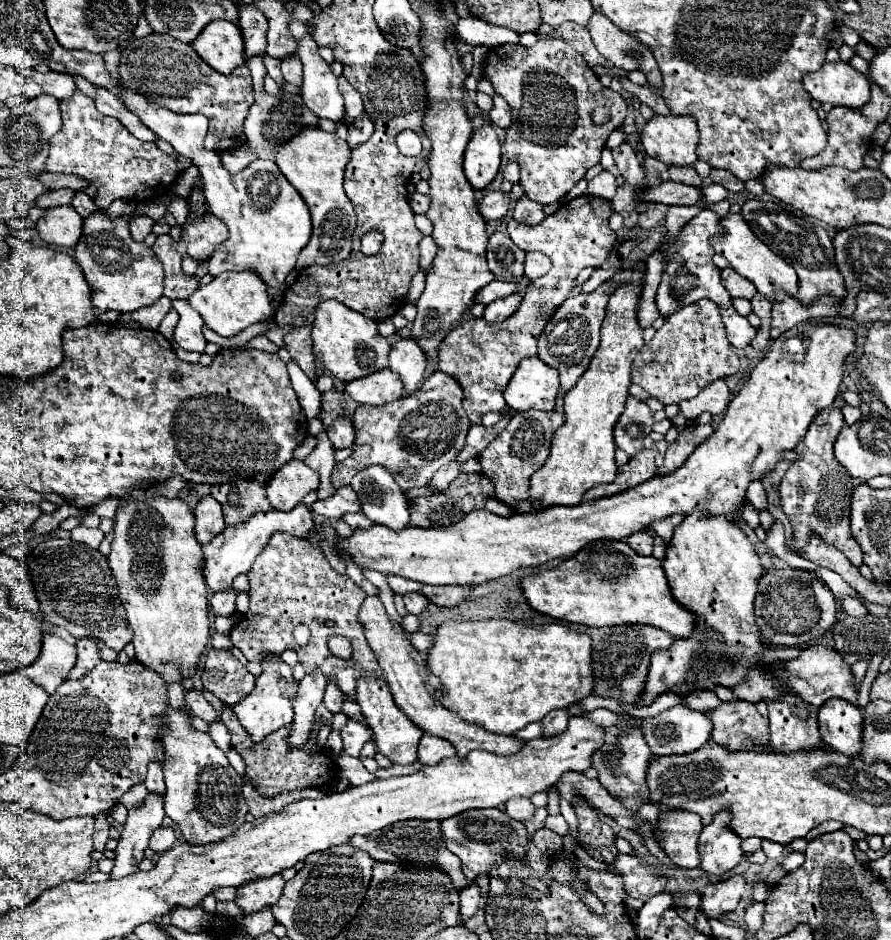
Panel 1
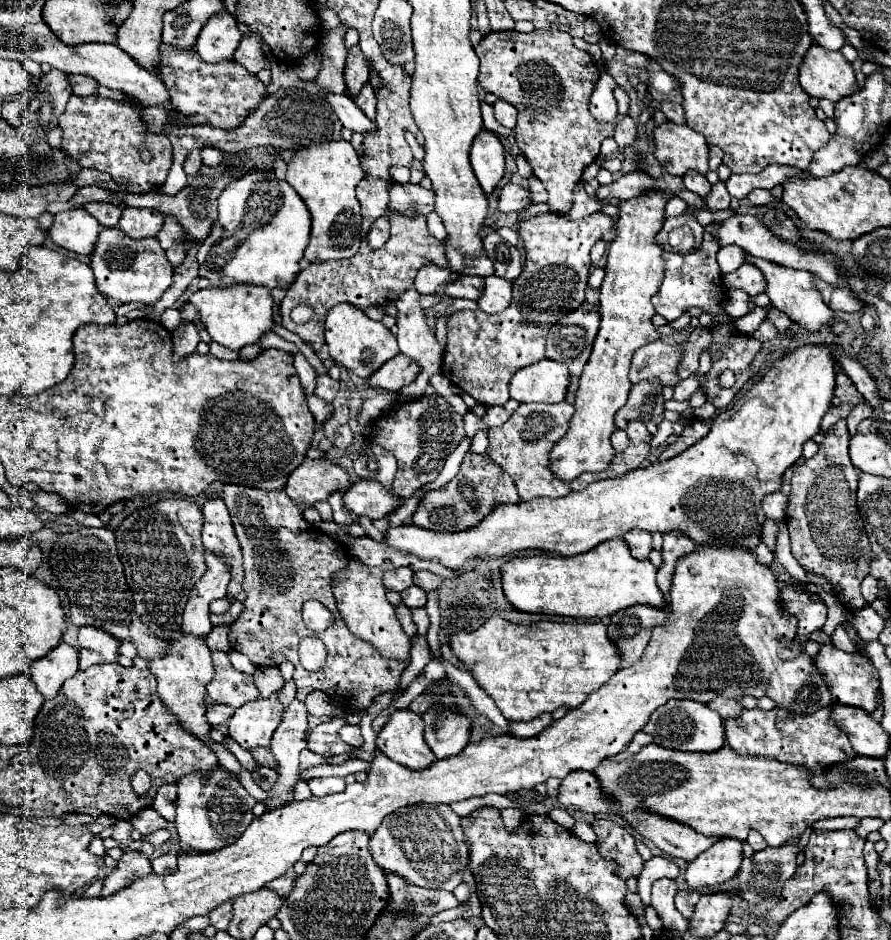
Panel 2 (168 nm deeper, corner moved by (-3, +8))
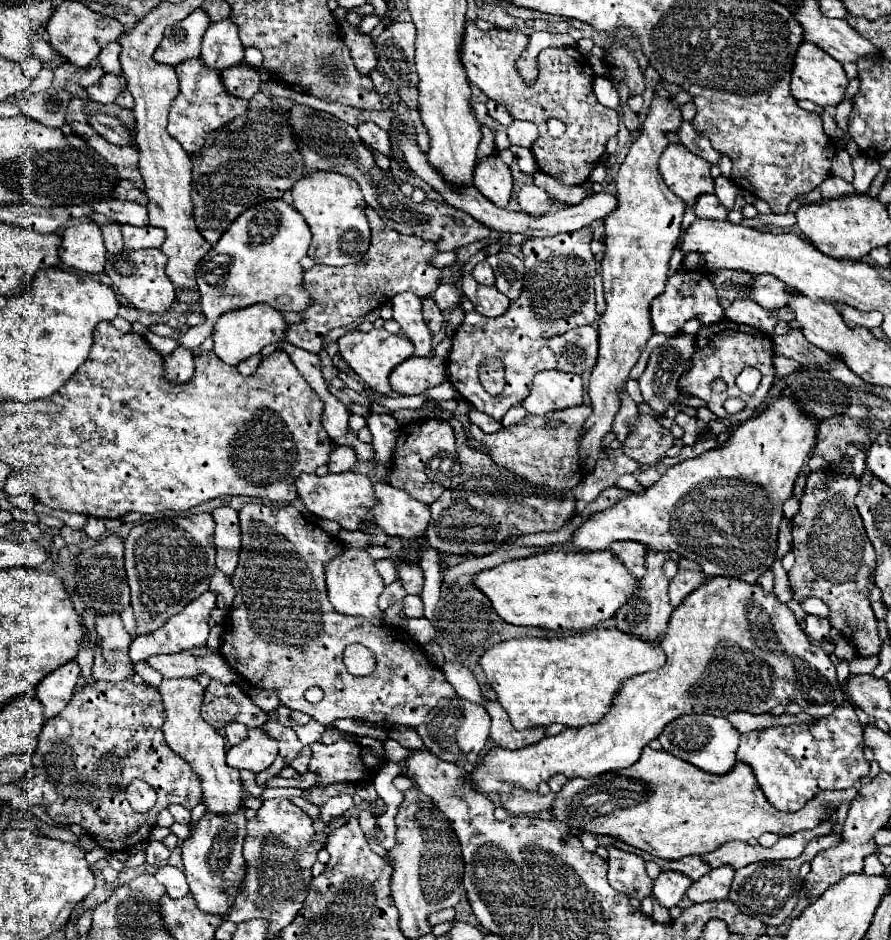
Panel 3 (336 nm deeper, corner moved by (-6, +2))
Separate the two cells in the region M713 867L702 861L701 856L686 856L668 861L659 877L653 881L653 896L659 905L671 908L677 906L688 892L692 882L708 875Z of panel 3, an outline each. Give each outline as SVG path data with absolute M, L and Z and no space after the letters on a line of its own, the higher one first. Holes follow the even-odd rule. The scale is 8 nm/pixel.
M686 856L682 859L668 861L663 866L663 870L680 871L684 875L692 879L693 882L698 881L704 875L708 875L713 867L708 866L708 863L702 861L701 856Z
M661 871L659 877L653 881L653 896L659 905L671 908L677 906L692 885L692 879L680 871Z

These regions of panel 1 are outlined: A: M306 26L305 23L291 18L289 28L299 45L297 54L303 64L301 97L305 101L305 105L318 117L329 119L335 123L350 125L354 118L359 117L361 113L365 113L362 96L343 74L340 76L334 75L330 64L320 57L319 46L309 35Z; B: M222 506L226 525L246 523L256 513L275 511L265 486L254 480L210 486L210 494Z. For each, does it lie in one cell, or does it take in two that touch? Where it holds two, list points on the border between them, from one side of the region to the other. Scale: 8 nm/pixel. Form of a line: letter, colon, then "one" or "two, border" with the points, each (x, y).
A: two, border (338, 76), (337, 89), (343, 100), (345, 123)
B: one

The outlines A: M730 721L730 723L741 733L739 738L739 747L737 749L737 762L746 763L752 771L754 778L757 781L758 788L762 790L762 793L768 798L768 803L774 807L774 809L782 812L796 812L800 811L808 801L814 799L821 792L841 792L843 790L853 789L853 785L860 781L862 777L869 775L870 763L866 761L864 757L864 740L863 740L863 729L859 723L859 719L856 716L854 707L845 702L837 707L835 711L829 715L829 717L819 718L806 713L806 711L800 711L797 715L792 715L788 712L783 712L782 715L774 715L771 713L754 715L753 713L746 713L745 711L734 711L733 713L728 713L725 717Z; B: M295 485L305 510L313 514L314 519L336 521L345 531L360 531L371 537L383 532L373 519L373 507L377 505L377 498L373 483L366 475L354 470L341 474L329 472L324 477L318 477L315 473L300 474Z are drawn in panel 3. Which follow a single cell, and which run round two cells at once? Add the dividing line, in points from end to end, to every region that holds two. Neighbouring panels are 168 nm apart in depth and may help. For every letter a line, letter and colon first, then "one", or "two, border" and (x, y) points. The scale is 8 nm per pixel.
A: two, border (819, 719), (812, 723), (774, 725), (741, 734)
B: one

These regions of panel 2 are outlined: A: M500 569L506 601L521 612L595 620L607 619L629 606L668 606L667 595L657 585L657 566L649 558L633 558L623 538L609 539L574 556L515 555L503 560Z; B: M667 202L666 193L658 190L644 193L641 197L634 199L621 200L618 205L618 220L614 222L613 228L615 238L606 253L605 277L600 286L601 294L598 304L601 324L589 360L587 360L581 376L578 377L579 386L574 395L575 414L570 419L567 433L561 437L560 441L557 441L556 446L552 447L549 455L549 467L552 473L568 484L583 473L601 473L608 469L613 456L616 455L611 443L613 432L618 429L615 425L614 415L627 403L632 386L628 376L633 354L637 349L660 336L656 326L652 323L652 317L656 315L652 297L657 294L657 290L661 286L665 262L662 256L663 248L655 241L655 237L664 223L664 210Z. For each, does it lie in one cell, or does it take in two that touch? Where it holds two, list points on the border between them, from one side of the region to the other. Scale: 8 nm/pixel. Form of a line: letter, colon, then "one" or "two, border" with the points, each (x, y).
A: one
B: one

